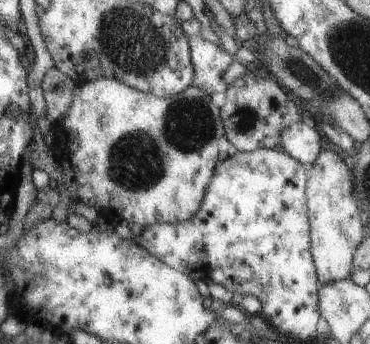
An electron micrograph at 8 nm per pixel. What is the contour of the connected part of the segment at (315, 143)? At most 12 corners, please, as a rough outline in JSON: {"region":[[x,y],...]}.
{"region":[[310,121],[285,128],[282,150],[313,164],[323,133]]}

